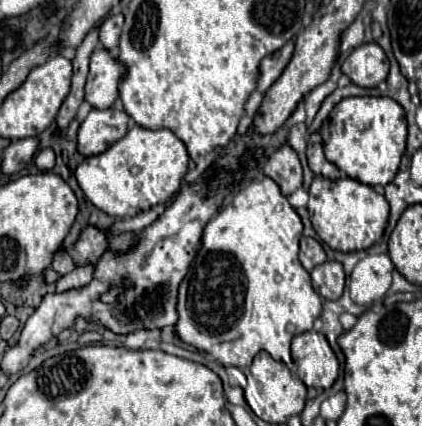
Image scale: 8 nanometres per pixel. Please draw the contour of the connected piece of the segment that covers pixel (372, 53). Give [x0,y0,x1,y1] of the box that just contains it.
[342,43,388,87]

